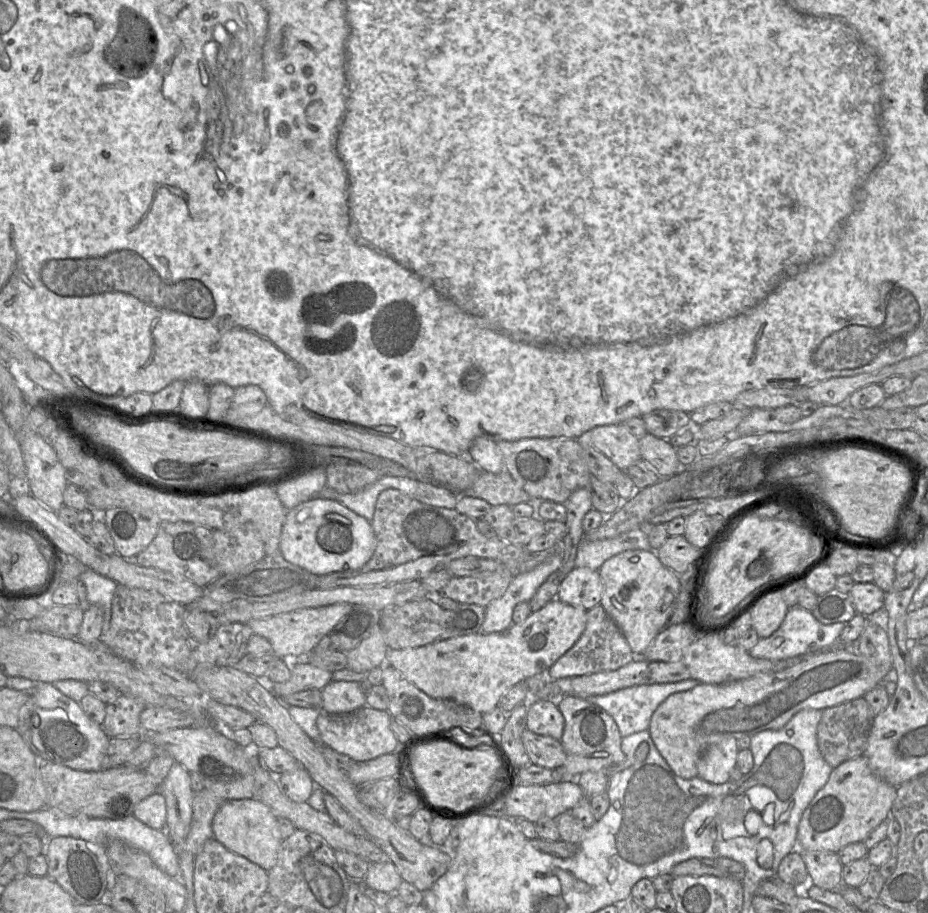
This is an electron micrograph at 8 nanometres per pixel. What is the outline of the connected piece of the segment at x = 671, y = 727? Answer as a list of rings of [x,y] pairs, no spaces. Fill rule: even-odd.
[[[837,647],[830,648],[819,651],[813,654],[805,654],[799,655],[805,656],[803,660],[799,663],[793,665],[792,667],[788,667],[784,670],[778,672],[762,672],[757,673],[749,678],[737,681],[729,681],[723,684],[706,684],[700,683],[694,688],[687,690],[685,692],[677,692],[671,694],[668,698],[666,698],[654,711],[650,724],[649,724],[649,734],[656,746],[659,750],[662,757],[669,764],[669,766],[673,769],[673,771],[681,778],[691,779],[698,776],[698,761],[701,757],[701,754],[711,745],[721,742],[728,738],[736,738],[740,739],[741,737],[752,737],[753,735],[765,731],[765,730],[779,730],[784,727],[787,722],[799,711],[804,709],[826,709],[832,706],[836,706],[842,704],[844,702],[863,697],[868,691],[873,689],[875,686],[881,684],[883,682],[882,678],[882,670],[880,670],[873,662],[871,662],[866,657],[860,655],[854,648],[852,647]]]

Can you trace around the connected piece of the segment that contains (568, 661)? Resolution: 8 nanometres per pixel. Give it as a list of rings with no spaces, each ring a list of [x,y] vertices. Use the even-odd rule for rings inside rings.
[[[599,604],[587,611],[585,630],[578,641],[549,668],[548,676],[552,679],[561,679],[613,671],[635,658],[636,655],[632,652],[620,628]]]

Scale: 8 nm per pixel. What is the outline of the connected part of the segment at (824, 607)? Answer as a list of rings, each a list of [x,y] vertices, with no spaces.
[[[836,588],[817,595],[816,604],[811,612],[823,624],[846,623],[856,614],[850,594],[840,592]]]

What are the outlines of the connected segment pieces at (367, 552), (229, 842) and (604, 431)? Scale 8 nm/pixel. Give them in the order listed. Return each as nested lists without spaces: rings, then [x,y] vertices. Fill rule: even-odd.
[[[314,497],[287,510],[279,553],[296,566],[322,576],[361,569],[372,557],[376,538],[372,525],[338,501]]]
[[[260,800],[224,801],[213,818],[213,838],[228,850],[268,871],[276,863],[278,849],[283,840],[279,834],[277,820],[278,817]]]
[[[624,425],[597,426],[585,434],[585,441],[608,457],[621,471],[641,459],[639,438]]]

